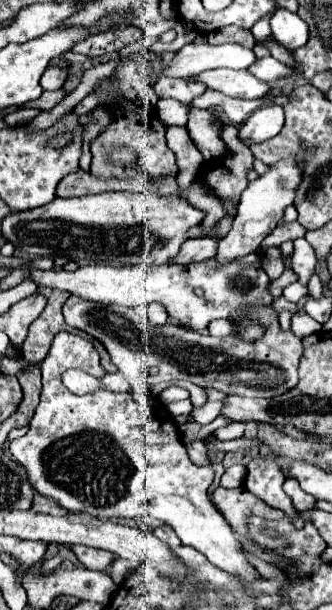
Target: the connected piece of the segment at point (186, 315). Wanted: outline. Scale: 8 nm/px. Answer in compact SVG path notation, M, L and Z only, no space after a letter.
M258 253L244 255L242 259L236 259L234 263L226 263L226 267L218 267L216 257L206 259L202 263L190 263L190 265L126 265L126 267L112 267L112 265L84 265L78 267L76 271L30 271L30 279L36 281L42 287L54 287L68 291L72 295L78 295L88 301L96 303L116 303L124 307L136 307L140 303L160 303L164 305L166 313L176 319L182 327L194 329L198 333L208 329L208 323L214 319L234 319L234 313L240 311L242 307L254 307L254 305L270 305L274 301L270 293L270 277L262 269L262 261Z

